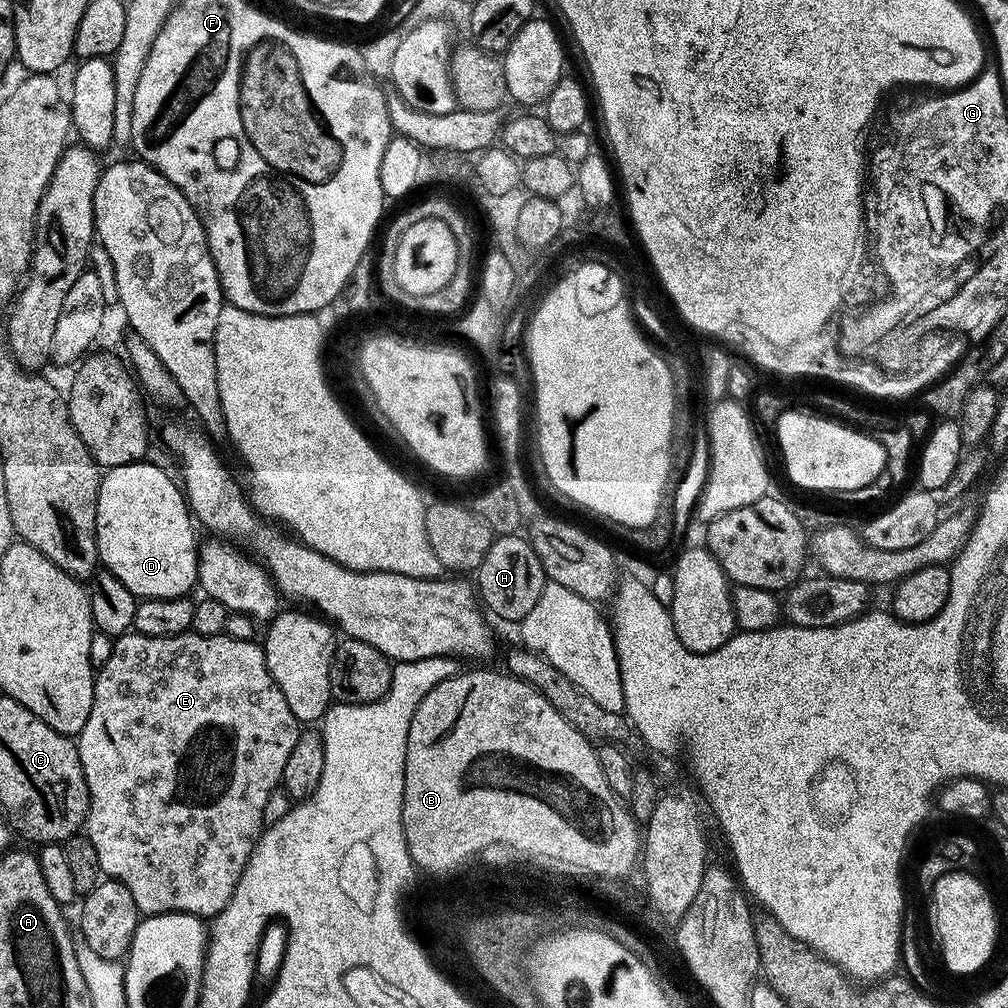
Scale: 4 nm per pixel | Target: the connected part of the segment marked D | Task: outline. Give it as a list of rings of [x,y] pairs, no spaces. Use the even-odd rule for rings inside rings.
[[[135,462],[128,465],[120,465],[117,468],[109,468],[100,477],[100,489],[97,496],[97,554],[99,556],[99,563],[103,565],[107,571],[113,572],[115,576],[120,579],[122,586],[126,586],[138,598],[147,598],[150,600],[173,600],[179,596],[187,597],[188,591],[191,588],[195,589],[198,584],[198,577],[196,571],[200,565],[200,558],[198,555],[198,543],[196,544],[196,532],[192,529],[194,525],[194,517],[186,503],[185,497],[177,488],[172,488],[172,480],[166,473],[160,472],[160,468],[156,464],[148,464],[149,462]]]

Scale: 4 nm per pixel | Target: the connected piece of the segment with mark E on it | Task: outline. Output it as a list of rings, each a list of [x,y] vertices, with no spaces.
[[[138,631],[125,632],[115,637],[116,645],[107,660],[95,673],[94,698],[90,706],[90,718],[82,726],[76,740],[76,749],[82,762],[82,770],[88,787],[88,818],[86,835],[98,854],[101,873],[109,880],[122,882],[130,890],[138,910],[144,916],[161,916],[167,912],[188,912],[192,916],[211,918],[219,914],[230,902],[238,880],[252,857],[252,851],[266,827],[264,811],[272,791],[282,784],[287,760],[294,754],[295,744],[302,733],[301,721],[294,718],[282,690],[274,682],[266,666],[264,649],[256,640],[238,640],[233,636],[203,636],[186,631],[177,636],[147,636]]]

